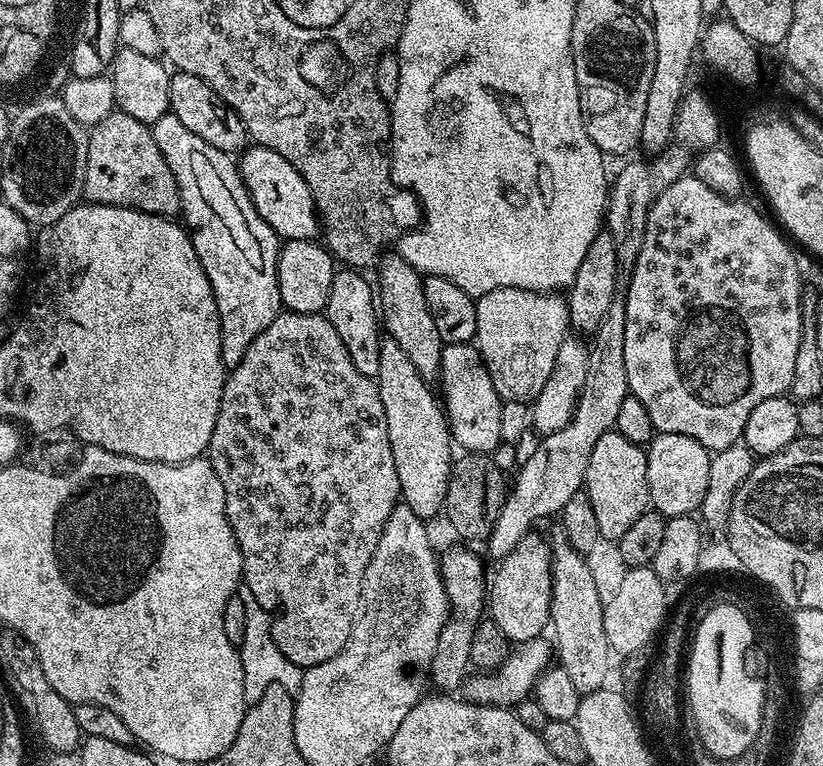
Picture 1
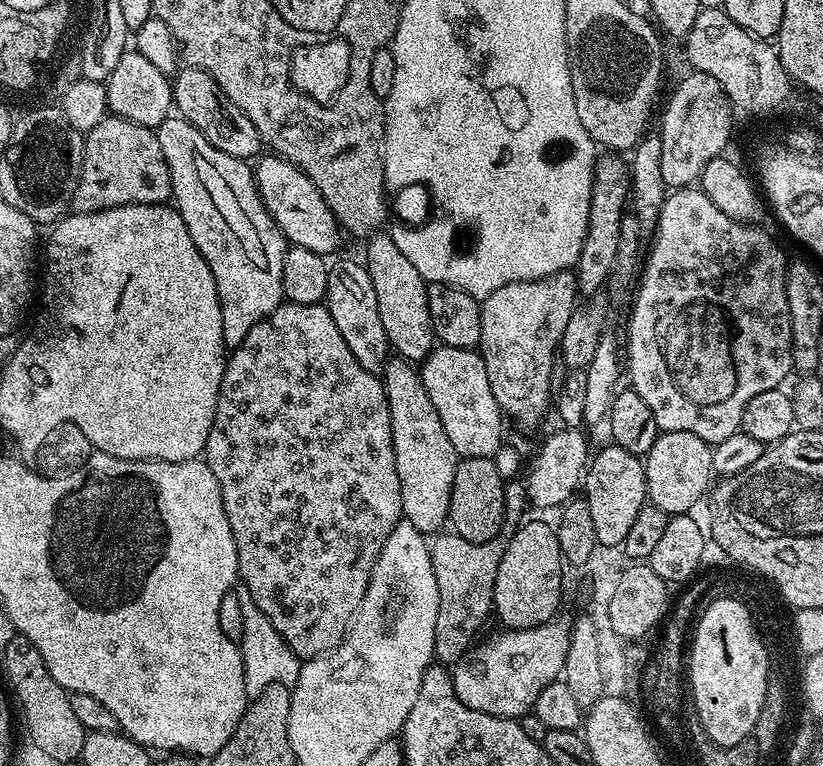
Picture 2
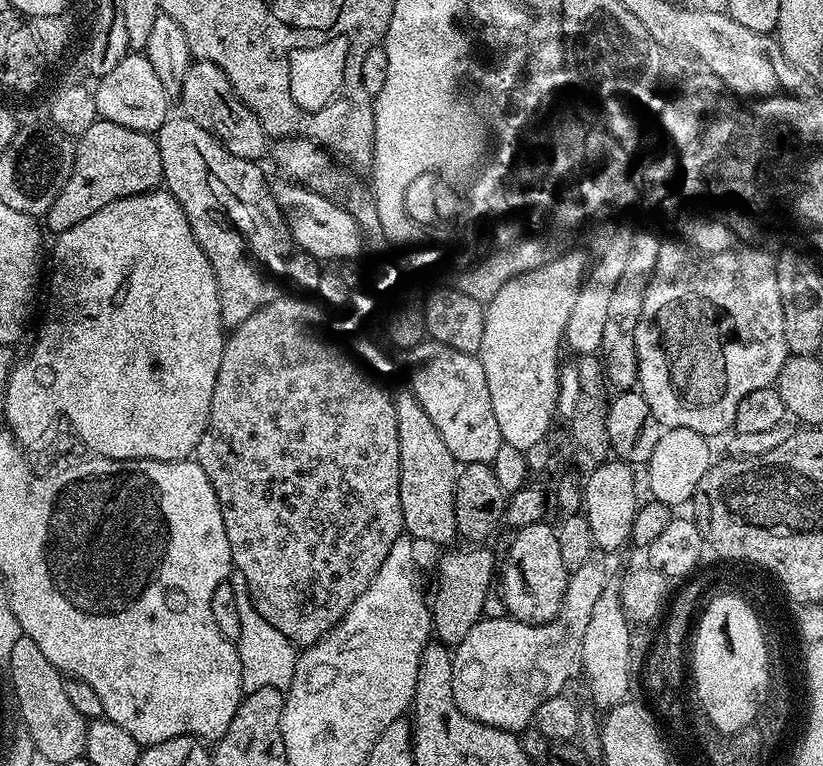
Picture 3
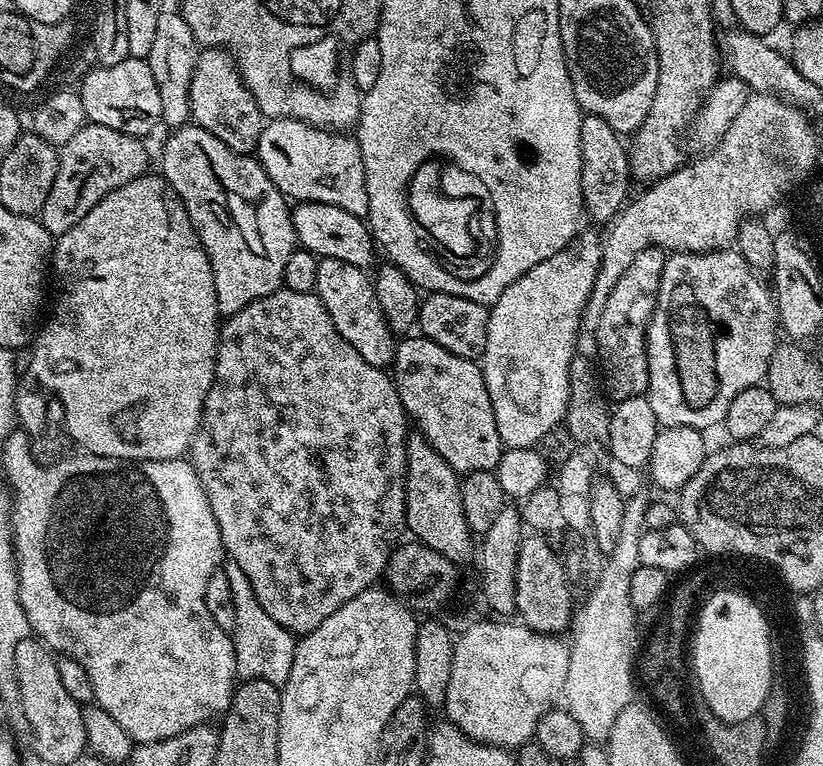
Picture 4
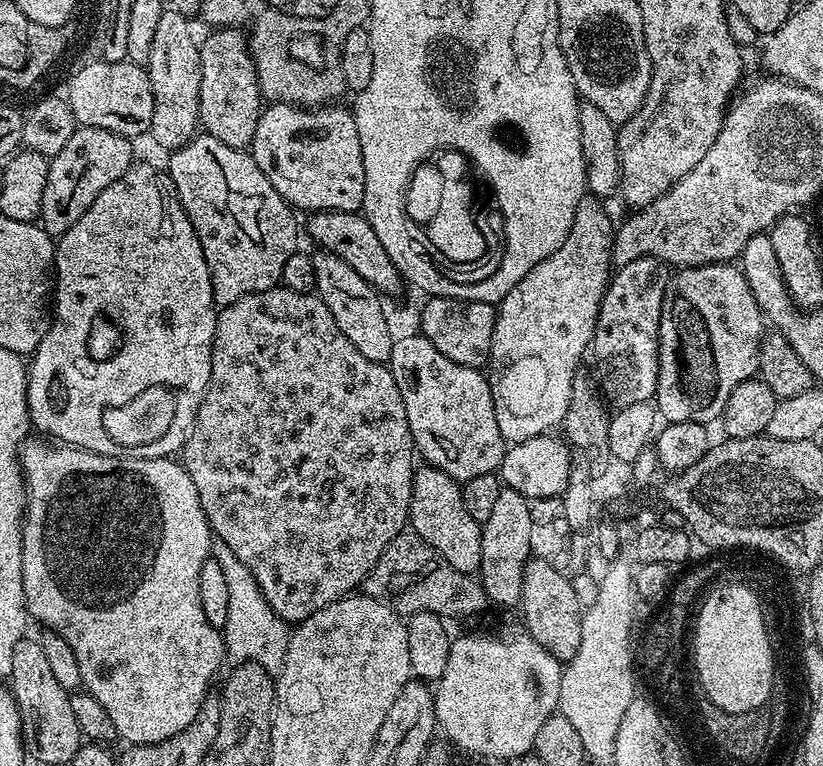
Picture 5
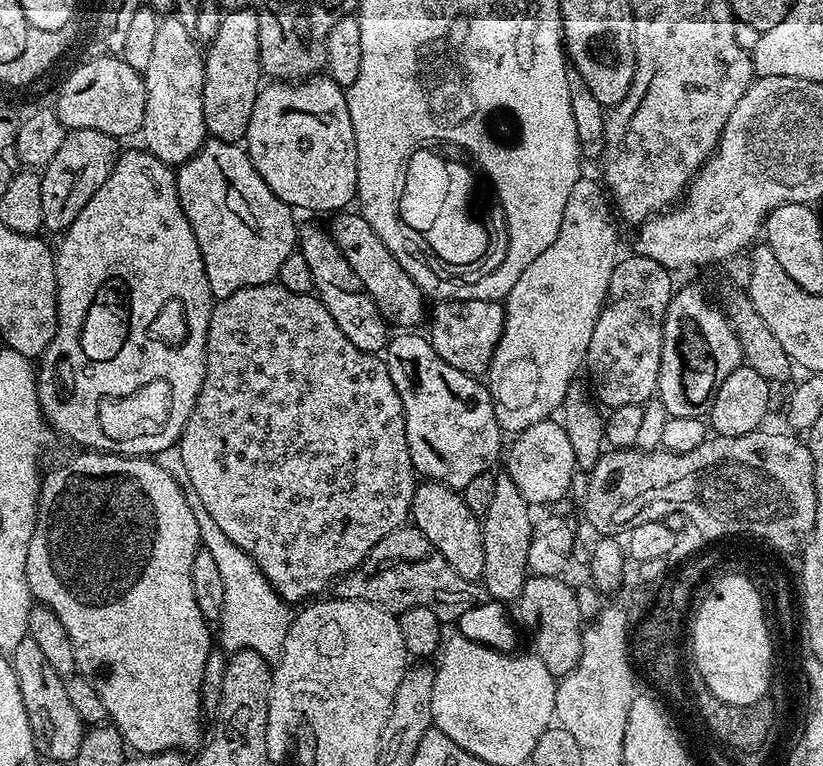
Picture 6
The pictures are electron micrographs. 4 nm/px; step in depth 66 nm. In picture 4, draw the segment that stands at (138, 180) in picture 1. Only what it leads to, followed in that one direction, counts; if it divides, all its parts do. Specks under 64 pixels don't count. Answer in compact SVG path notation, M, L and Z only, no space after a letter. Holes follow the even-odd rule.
M85 123L74 138L70 138L59 151L60 162L58 164L58 174L54 176L54 186L50 186L50 194L46 194L46 202L42 202L42 210L38 213L40 225L53 238L59 238L70 230L70 226L78 226L110 190L118 190L118 186L126 186L126 182L134 182L134 178L145 175L148 168L148 152L144 149L145 141L139 136L131 136L118 130L110 130L110 126L101 124Z

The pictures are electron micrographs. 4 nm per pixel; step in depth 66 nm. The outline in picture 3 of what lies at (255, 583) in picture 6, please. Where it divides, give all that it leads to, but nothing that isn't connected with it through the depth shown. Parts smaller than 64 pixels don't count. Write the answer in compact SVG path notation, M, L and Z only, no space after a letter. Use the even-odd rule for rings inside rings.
M233 571L230 583L234 590L234 599L238 602L238 618L242 618L242 630L234 643L236 653L242 662L242 686L245 693L263 688L288 689L290 682L294 682L294 666L298 655L296 645L288 641L286 634L274 630L274 626L270 626L270 622L266 622L266 618L262 618L262 614L258 614L258 610L250 598L246 578L242 578L240 572Z

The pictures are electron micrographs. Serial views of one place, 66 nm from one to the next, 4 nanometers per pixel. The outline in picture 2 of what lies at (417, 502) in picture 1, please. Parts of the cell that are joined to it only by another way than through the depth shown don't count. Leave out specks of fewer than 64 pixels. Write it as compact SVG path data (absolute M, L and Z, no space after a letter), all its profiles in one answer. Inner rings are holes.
M403 358L389 359L387 366L384 367L382 379L384 393L390 406L390 430L394 438L394 466L398 466L403 519L419 532L439 533L448 524L450 490L454 490L454 470L458 463L456 451L454 446L450 446L446 426L442 426L442 418L438 418L438 410L434 410L434 402L430 402L430 394L426 394L426 390L422 386L419 371L409 361Z

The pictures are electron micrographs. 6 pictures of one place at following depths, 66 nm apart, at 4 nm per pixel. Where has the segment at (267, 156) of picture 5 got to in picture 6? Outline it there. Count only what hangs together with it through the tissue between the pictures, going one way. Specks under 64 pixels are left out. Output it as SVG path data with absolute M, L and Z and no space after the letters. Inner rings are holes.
M317 74L308 77L307 80L297 80L295 82L268 82L261 87L258 98L254 102L254 114L250 114L250 126L246 137L246 151L252 165L258 170L258 174L262 174L262 178L266 182L266 186L270 186L270 190L274 190L274 194L278 194L278 198L282 198L282 202L286 202L293 210L305 208L308 212L328 212L327 214L335 214L349 207L348 203L356 200L356 187L358 186L358 150L354 142L354 126L350 122L350 110L348 109L348 97L345 89L339 84L332 81L332 77L327 74Z

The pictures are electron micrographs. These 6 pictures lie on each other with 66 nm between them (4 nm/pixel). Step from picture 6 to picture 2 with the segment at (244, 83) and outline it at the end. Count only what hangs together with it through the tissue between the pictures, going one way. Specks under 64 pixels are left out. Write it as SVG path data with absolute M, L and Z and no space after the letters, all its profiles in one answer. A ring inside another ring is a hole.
M181 67L175 73L171 85L175 111L201 132L210 146L218 146L222 154L230 154L230 158L239 160L251 161L261 155L260 135L258 130L254 130L254 122L250 122L250 118L246 118L246 114L242 114L242 110L238 110L238 106L234 106L226 94L222 94L222 86L218 86L218 82L214 82L206 70Z

